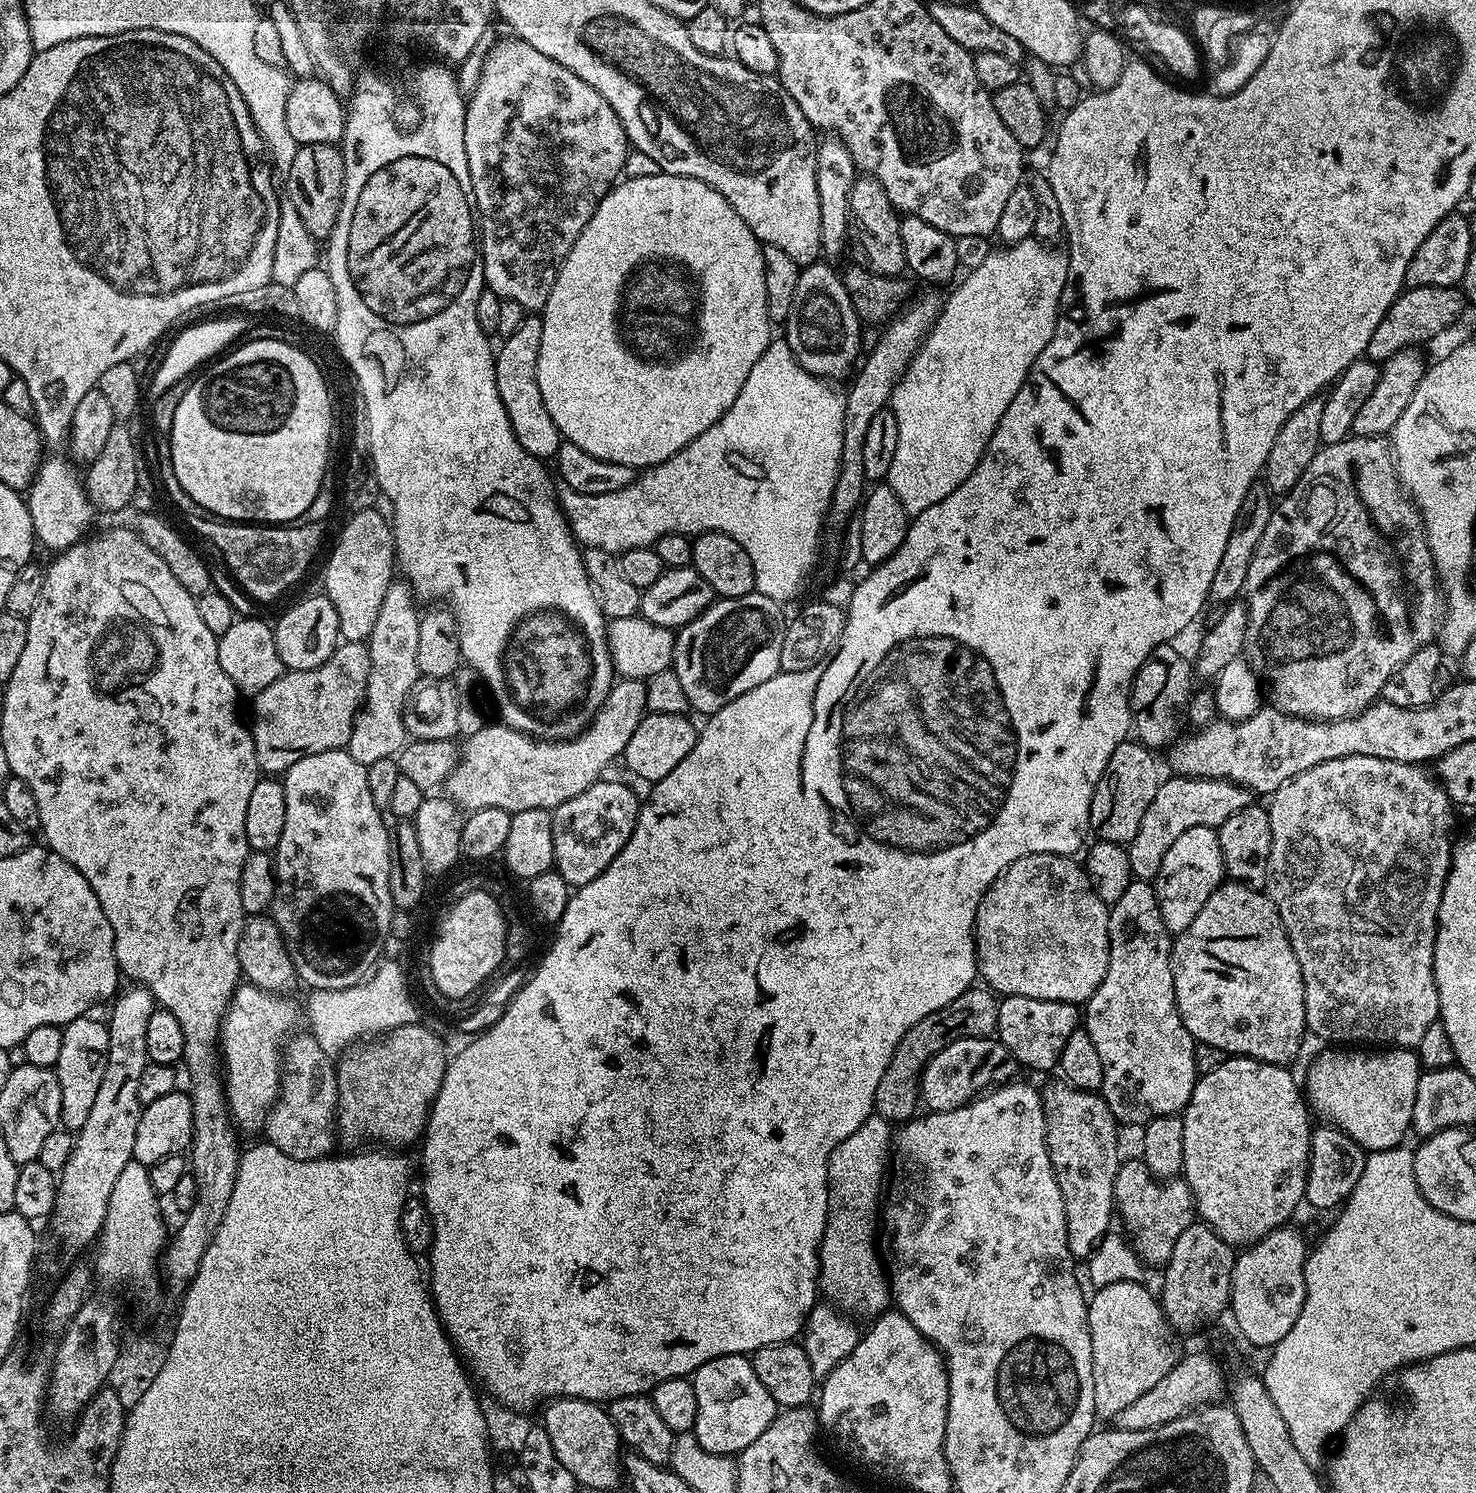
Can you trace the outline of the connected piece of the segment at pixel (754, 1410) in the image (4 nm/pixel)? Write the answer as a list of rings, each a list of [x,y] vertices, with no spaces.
[[[747,1355],[714,1358],[701,1366],[691,1381],[698,1398],[694,1435],[702,1450],[710,1454],[735,1457],[746,1450],[750,1442],[755,1442],[778,1415],[776,1401],[754,1372]]]

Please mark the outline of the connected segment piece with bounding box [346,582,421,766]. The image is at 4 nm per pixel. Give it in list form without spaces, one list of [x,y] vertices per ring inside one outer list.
[[[393,582],[386,590],[378,623],[366,641],[370,654],[370,678],[366,686],[364,702],[356,715],[346,751],[354,762],[370,765],[382,759],[393,758],[406,743],[404,731],[404,709],[408,697],[421,679],[418,670],[418,626],[421,613],[416,612],[418,601],[412,595],[411,587],[404,582]]]

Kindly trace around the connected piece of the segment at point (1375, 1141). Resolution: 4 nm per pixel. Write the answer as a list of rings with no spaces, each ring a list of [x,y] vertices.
[[[1348,1046],[1344,1052],[1320,1052],[1316,1056],[1316,1061],[1308,1068],[1308,1077],[1302,1080],[1303,1087],[1306,1089],[1306,1100],[1310,1105],[1311,1111],[1317,1117],[1325,1116],[1325,1121],[1331,1122],[1345,1132],[1354,1142],[1358,1142],[1360,1147],[1368,1152],[1377,1152],[1378,1150],[1390,1150],[1391,1148],[1401,1147],[1405,1143],[1404,1135],[1409,1135],[1412,1127],[1412,1115],[1414,1114],[1414,1094],[1418,1094],[1418,1078],[1422,1071],[1422,1065],[1419,1056],[1410,1048],[1393,1048],[1391,1046],[1381,1047],[1379,1050],[1365,1050],[1360,1046]]]

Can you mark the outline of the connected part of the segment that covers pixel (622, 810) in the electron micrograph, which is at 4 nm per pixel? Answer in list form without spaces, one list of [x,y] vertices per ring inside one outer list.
[[[601,778],[591,784],[582,794],[562,802],[562,806],[551,809],[552,813],[552,863],[554,871],[573,889],[594,882],[610,862],[626,846],[640,813],[641,797],[636,797],[632,788],[620,780]]]

